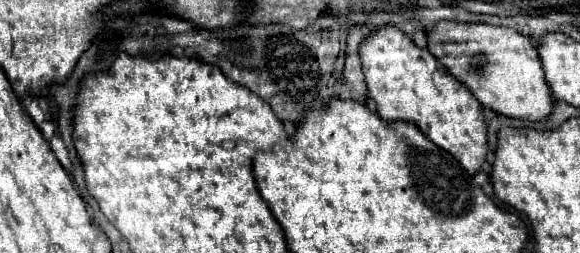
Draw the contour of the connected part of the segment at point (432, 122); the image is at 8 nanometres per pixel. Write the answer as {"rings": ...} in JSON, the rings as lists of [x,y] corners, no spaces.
{"rings":[[[384,26],[370,34],[360,46],[362,68],[370,98],[386,122],[412,122],[442,150],[450,152],[470,174],[478,174],[488,154],[486,120],[482,104],[458,82],[428,50],[418,48],[410,36],[396,26]]]}

